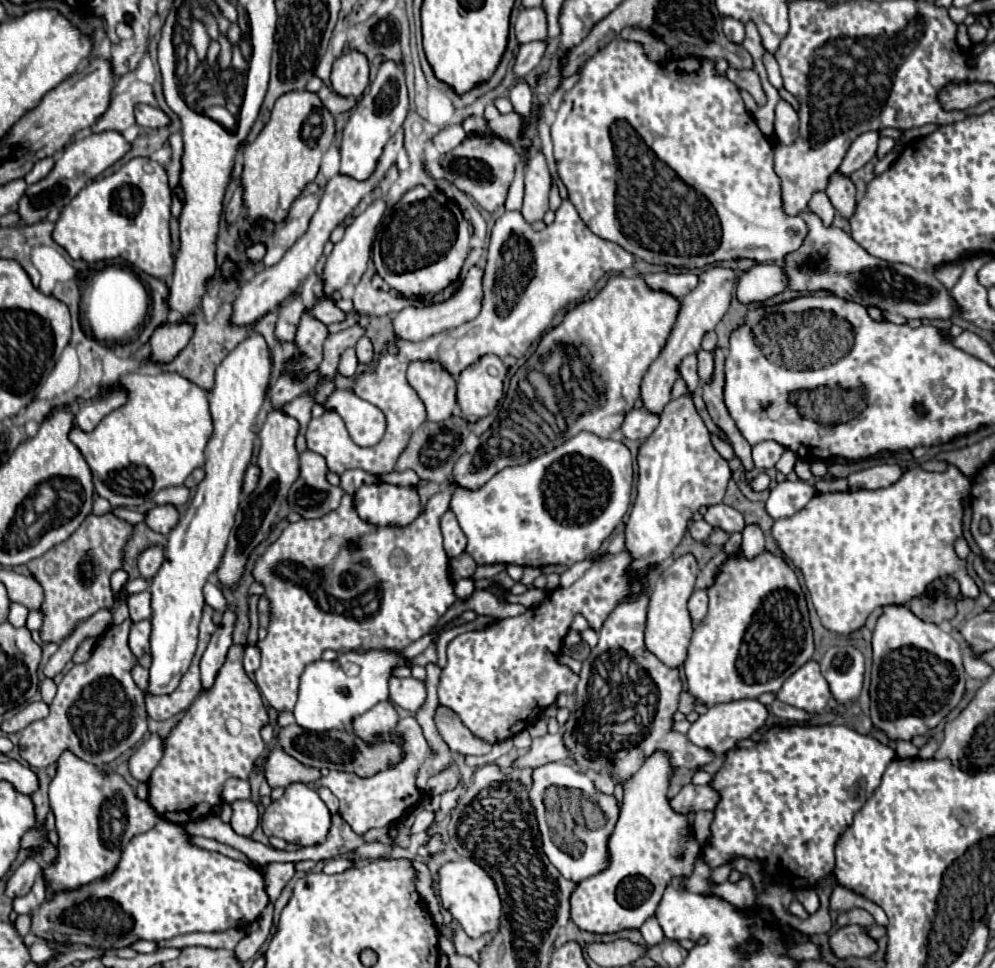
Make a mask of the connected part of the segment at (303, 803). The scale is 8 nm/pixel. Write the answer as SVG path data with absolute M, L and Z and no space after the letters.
M292 783L284 789L284 795L278 801L272 801L262 815L262 831L270 837L286 839L288 843L296 843L300 847L318 845L318 841L326 839L330 829L330 811L324 801L318 797L314 789L304 783Z

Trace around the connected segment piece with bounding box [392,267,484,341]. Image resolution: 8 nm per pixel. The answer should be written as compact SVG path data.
M472 267L470 273L466 275L462 287L448 301L434 303L434 305L418 305L418 307L402 309L392 319L394 335L402 337L406 341L426 341L432 335L438 335L442 331L454 329L454 327L458 327L458 325L462 325L466 321L472 321L474 317L478 317L478 313L482 309L482 277L484 277L484 269Z

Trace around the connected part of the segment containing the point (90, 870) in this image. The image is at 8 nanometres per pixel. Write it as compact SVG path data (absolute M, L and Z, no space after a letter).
M68 749L56 761L56 775L50 781L48 795L56 815L60 855L54 865L44 867L44 875L50 881L46 899L50 899L54 891L78 889L80 885L108 875L118 863L126 843L134 835L150 831L160 821L154 807L138 799L122 775L106 773L102 767L82 761Z

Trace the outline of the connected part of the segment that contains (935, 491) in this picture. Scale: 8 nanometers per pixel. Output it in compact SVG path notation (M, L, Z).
M948 465L946 471L942 473L928 473L928 471L922 471L920 467L910 467L902 477L900 481L896 481L894 485L886 487L886 489L860 489L860 491L846 491L846 493L818 493L810 499L810 503L800 509L794 517L788 517L788 519L778 519L774 521L772 525L772 537L778 545L778 549L782 551L782 555L794 563L796 569L800 569L804 581L806 581L806 587L810 591L810 597L812 597L812 603L814 603L814 609L822 621L822 625L832 631L832 633L838 633L838 635L852 635L854 631L862 629L866 625L866 619L868 615L876 609L876 607L886 607L886 605L904 605L908 603L910 599L914 597L920 597L926 587L936 581L936 579L946 579L946 577L954 577L958 583L960 583L960 589L964 595L976 599L978 597L978 587L974 583L974 579L968 575L968 569L966 569L966 561L960 559L954 551L954 541L958 537L962 537L962 515L964 515L964 507L962 507L962 501L970 495L970 479L954 465Z

